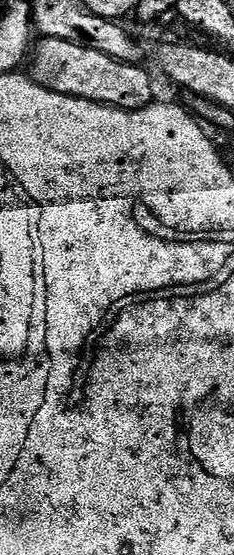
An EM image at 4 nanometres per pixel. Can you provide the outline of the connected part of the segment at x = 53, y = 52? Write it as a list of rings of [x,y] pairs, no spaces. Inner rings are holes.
[[[42,37],[39,42],[39,45],[37,42],[33,46],[28,73],[40,87],[60,95],[94,101],[97,105],[112,105],[131,111],[155,104],[154,81],[150,78],[149,71],[142,69],[141,64],[133,65],[108,59],[108,55],[92,51],[92,47],[80,47],[64,39]]]

